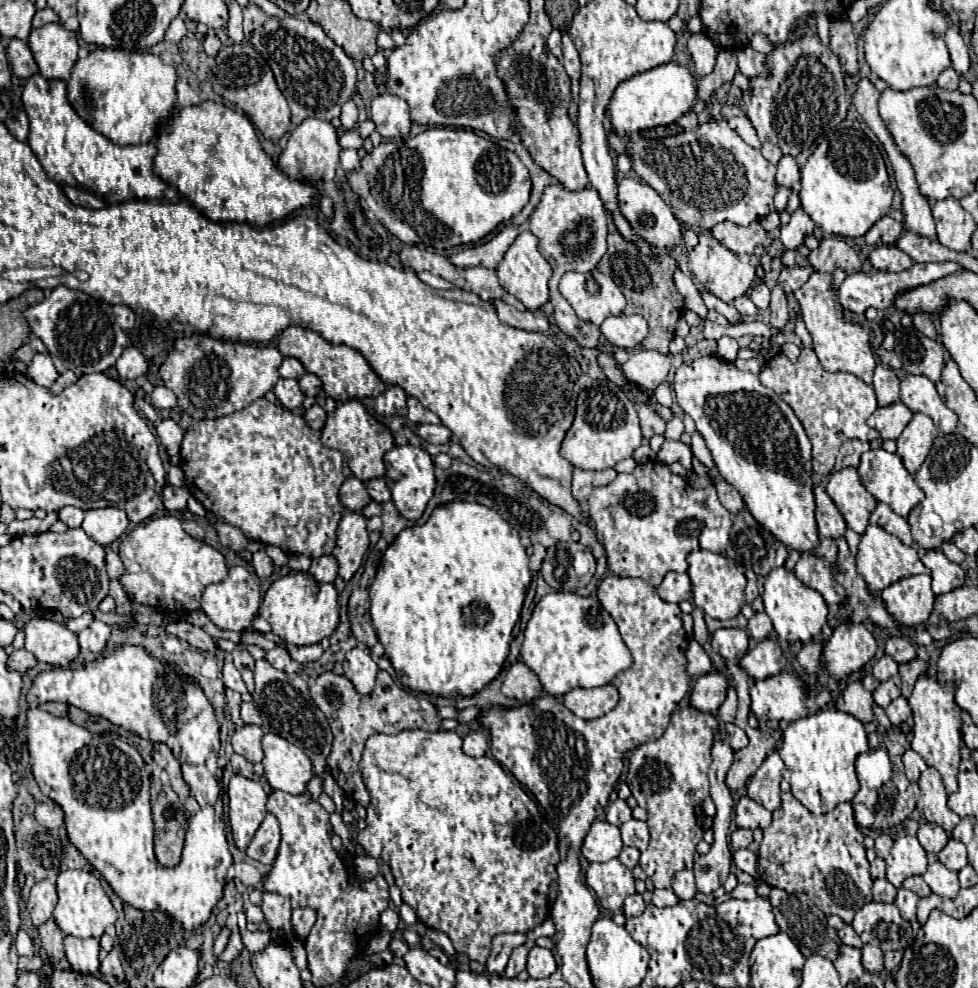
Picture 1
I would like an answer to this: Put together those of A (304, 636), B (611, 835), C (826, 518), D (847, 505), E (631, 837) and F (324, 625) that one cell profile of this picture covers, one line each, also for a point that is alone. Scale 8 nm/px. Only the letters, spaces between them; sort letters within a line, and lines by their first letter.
A F
B
C
D
E

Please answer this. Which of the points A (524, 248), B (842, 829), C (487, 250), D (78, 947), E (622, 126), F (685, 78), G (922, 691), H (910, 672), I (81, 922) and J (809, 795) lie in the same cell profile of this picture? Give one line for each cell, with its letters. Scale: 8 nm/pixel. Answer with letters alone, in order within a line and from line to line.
A
B
C
D
E F
G
H
I
J

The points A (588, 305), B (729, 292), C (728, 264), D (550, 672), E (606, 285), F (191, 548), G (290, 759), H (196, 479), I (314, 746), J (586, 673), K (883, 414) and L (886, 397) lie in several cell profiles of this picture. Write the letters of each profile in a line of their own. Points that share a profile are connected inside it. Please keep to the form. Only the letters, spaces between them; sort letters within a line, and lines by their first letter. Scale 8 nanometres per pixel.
A E
B C
D J
F
G
H
I
K
L

